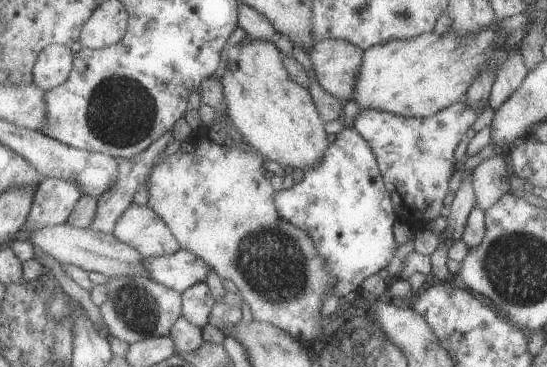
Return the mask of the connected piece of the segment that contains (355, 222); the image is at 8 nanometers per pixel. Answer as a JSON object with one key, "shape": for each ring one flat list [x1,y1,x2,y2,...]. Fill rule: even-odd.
{"shape":[[344,127,342,132,336,135,334,142,326,148,322,160,318,160,318,164,310,164,300,182,291,188,276,191,273,198,278,214,310,236,310,240,318,250,318,256,324,260,326,270,330,272,332,278,335,278,334,286,330,288,327,297,336,295,341,298,353,290,359,290,366,277,386,268,398,252,399,244,392,233,397,214,390,193,374,151,354,127]]}

